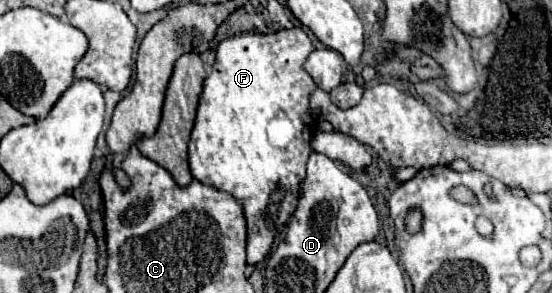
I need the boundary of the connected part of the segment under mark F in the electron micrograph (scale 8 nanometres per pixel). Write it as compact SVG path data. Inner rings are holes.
M293 27L293 29L281 29L277 33L267 33L267 35L257 35L257 33L237 33L235 37L229 37L225 41L219 43L217 47L217 59L213 65L211 75L205 79L203 83L203 93L199 99L199 109L197 109L197 119L195 119L195 127L191 133L191 141L189 141L189 168L193 179L197 179L203 185L215 187L219 191L225 191L229 195L233 195L245 211L245 219L247 219L247 263L249 265L257 265L259 261L265 259L265 255L269 253L275 235L281 231L281 227L287 223L287 219L293 215L295 207L297 207L297 199L299 199L299 187L301 181L305 179L305 165L307 159L311 155L309 149L309 139L313 135L313 129L305 123L305 119L313 119L311 111L309 111L309 93L315 89L313 79L307 75L307 71L303 69L307 57L311 55L313 45L311 39L307 37L307 33L301 27ZM275 121L287 121L285 127L273 127Z

